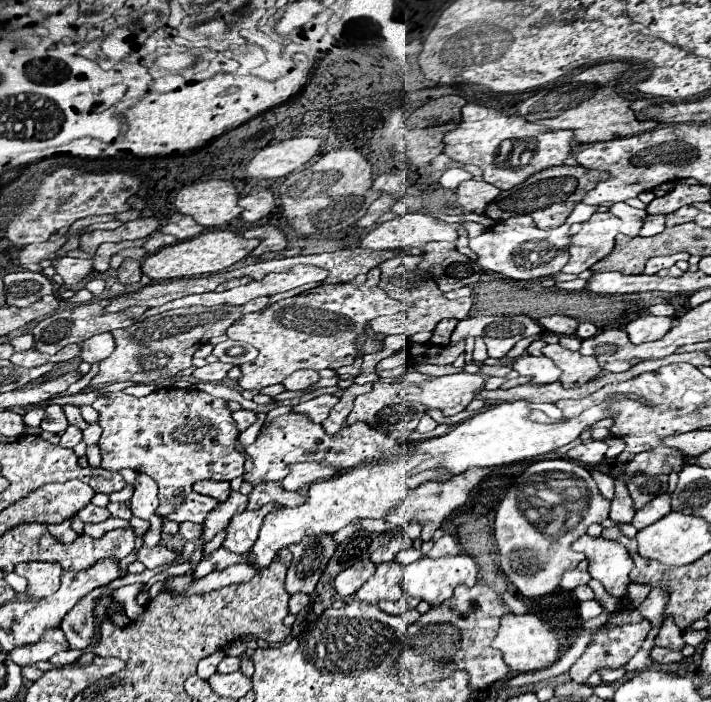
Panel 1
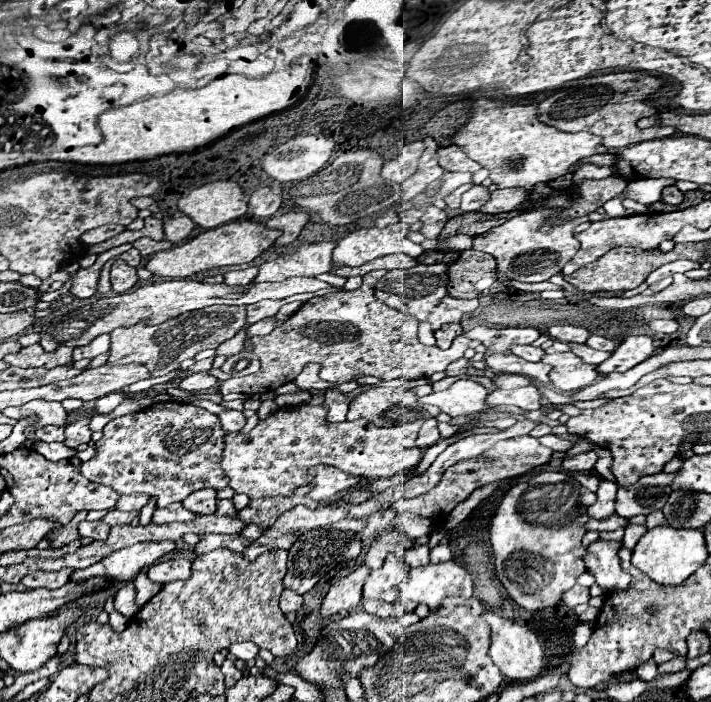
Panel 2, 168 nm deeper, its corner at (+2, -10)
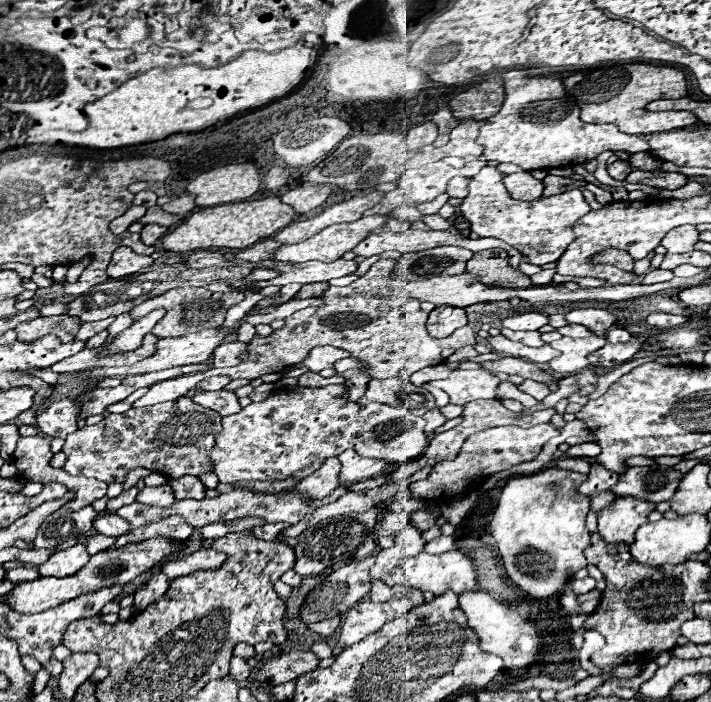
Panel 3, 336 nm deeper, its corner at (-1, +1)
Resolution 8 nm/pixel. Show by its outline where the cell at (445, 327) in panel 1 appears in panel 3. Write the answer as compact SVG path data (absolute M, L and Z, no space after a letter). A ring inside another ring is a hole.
M440 305L430 313L426 329L432 337L448 337L450 333L454 333L464 325L466 325L464 309L458 309L452 305Z

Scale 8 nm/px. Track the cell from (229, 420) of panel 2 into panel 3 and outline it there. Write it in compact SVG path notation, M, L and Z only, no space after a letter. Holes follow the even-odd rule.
M226 389L196 393L196 395L192 397L192 401L196 401L196 405L208 407L208 409L220 413L222 417L234 415L234 413L238 413L238 411L242 409L240 403L238 403L238 397L236 397L232 391L226 391Z

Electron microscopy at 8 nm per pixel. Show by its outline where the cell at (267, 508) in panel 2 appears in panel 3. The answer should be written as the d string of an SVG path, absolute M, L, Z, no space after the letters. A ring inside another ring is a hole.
M330 457L314 475L302 479L296 489L312 499L324 499L342 485L338 475L340 475L340 461L338 457Z

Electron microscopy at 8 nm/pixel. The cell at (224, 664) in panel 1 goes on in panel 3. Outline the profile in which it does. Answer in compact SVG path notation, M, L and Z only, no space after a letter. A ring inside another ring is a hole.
M234 655L234 657L232 657L232 669L230 669L230 677L232 677L234 681L244 683L244 681L248 681L250 673L252 673L250 665L248 665L244 659L240 659L240 657L236 657L236 655Z

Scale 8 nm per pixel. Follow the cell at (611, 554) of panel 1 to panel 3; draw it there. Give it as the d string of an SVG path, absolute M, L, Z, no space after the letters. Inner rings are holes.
M616 497L614 503L598 511L598 533L610 547L618 543L630 545L640 525L648 523L648 515L656 503L636 501L634 497Z

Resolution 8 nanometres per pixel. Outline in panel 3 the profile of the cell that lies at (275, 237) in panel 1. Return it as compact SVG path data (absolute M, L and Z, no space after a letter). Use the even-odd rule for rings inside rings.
M300 185L282 195L282 201L292 205L298 215L304 215L312 211L314 207L320 207L328 195L332 193L330 185Z

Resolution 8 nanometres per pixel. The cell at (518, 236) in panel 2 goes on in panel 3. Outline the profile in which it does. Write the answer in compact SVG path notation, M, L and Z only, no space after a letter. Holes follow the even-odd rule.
M486 165L476 177L470 179L470 193L460 205L460 212L472 223L472 231L478 237L490 235L506 241L508 245L528 255L530 263L534 265L558 261L566 247L574 241L572 223L590 211L590 205L586 203L582 191L568 189L554 197L540 197L536 201L516 201L506 191L502 179L504 173L500 173L498 167L492 165Z

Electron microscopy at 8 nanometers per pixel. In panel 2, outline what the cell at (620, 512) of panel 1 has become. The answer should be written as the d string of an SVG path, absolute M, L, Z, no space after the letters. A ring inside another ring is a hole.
M601 480L599 490L597 490L597 502L587 510L589 516L603 520L615 514L615 492L617 492L617 484L611 480Z

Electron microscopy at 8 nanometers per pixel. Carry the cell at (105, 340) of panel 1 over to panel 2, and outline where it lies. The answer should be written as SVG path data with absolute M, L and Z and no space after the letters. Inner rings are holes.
M101 334L97 336L89 346L83 346L83 348L75 348L73 352L73 360L83 360L83 358L95 358L99 354L105 354L109 350L109 344L111 344L111 338L107 334Z

